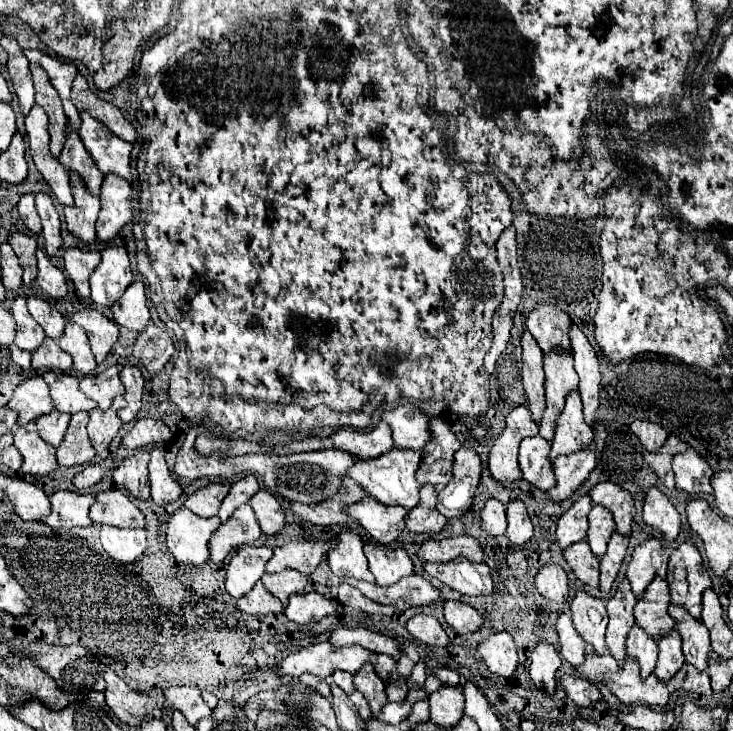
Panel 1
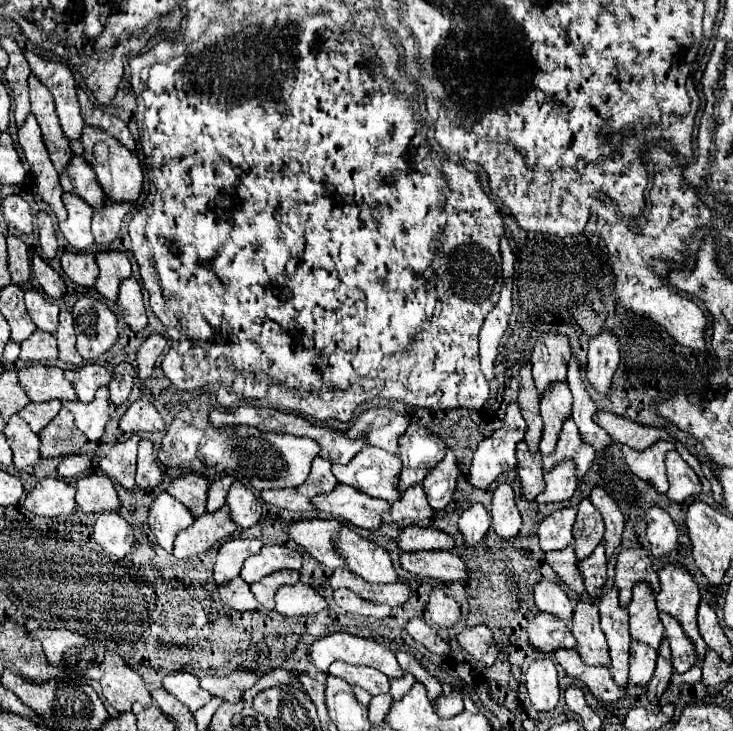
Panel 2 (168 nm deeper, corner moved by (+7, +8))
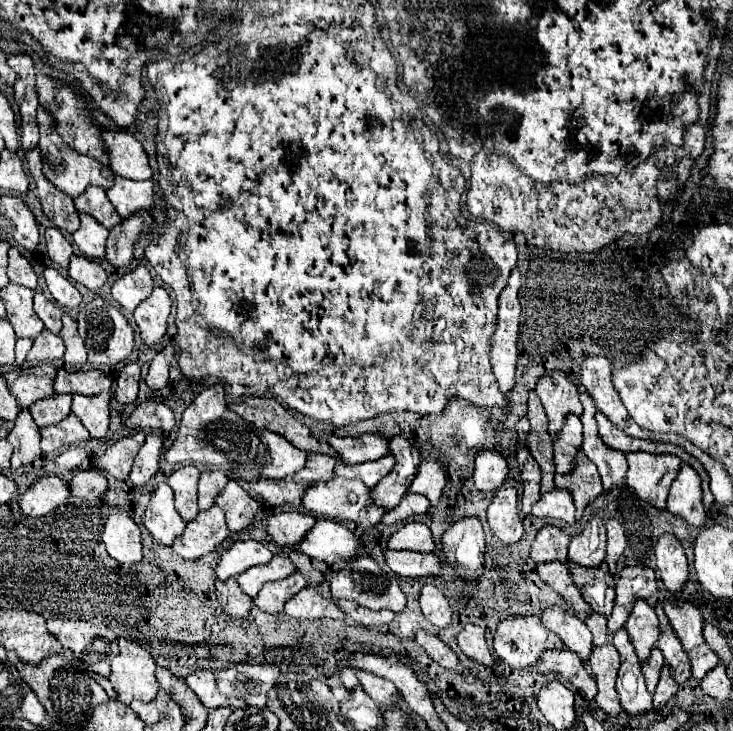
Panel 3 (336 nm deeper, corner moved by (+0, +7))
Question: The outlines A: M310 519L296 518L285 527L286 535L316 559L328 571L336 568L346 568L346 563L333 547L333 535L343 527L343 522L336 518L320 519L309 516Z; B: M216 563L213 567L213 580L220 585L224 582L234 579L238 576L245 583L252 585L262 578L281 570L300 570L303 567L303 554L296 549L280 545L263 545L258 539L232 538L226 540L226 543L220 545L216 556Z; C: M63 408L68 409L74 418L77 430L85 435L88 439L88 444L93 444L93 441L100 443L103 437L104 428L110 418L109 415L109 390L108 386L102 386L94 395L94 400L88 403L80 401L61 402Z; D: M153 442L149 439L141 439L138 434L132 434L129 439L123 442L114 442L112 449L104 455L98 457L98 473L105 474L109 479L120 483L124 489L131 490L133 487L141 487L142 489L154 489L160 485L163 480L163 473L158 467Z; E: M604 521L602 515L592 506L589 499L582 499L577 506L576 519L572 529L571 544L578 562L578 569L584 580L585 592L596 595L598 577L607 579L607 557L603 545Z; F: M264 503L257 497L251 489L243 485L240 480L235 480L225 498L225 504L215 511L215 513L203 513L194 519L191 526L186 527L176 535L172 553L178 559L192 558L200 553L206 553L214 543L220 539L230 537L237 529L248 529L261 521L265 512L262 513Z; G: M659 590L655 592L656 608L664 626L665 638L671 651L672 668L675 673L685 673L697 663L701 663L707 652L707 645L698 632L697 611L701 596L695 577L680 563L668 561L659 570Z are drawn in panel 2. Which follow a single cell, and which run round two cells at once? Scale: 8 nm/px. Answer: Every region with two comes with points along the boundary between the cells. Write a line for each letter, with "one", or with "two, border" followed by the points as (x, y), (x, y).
A: one
B: two, border (263, 545), (258, 552), (252, 554), (243, 563), (239, 571), (240, 575)
C: one
D: two, border (141, 439), (136, 450), (134, 476), (136, 485)
E: two, border (602, 542), (586, 558), (579, 561)
F: two, border (225, 503), (228, 515), (239, 528)
G: two, border (659, 612), (663, 611), (670, 614), (679, 623), (681, 629), (693, 645), (698, 662)

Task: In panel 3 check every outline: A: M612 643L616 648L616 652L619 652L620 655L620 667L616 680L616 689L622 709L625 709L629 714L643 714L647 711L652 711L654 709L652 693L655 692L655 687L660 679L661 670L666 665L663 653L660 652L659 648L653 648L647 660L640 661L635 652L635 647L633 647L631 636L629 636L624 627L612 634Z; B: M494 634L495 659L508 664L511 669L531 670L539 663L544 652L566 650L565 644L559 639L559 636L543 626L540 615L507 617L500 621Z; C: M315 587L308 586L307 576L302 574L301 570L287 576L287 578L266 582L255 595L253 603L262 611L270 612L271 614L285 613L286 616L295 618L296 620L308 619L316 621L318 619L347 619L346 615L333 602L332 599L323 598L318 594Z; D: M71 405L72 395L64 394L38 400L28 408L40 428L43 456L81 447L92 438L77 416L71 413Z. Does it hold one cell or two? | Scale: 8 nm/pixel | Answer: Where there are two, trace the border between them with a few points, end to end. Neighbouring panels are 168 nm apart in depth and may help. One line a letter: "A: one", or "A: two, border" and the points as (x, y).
A: two, border (640, 661), (639, 664), (645, 687), (651, 693)
B: one
C: two, border (307, 585), (297, 591), (283, 605), (284, 612)
D: two, border (70, 413), (58, 422), (43, 426), (40, 429)

